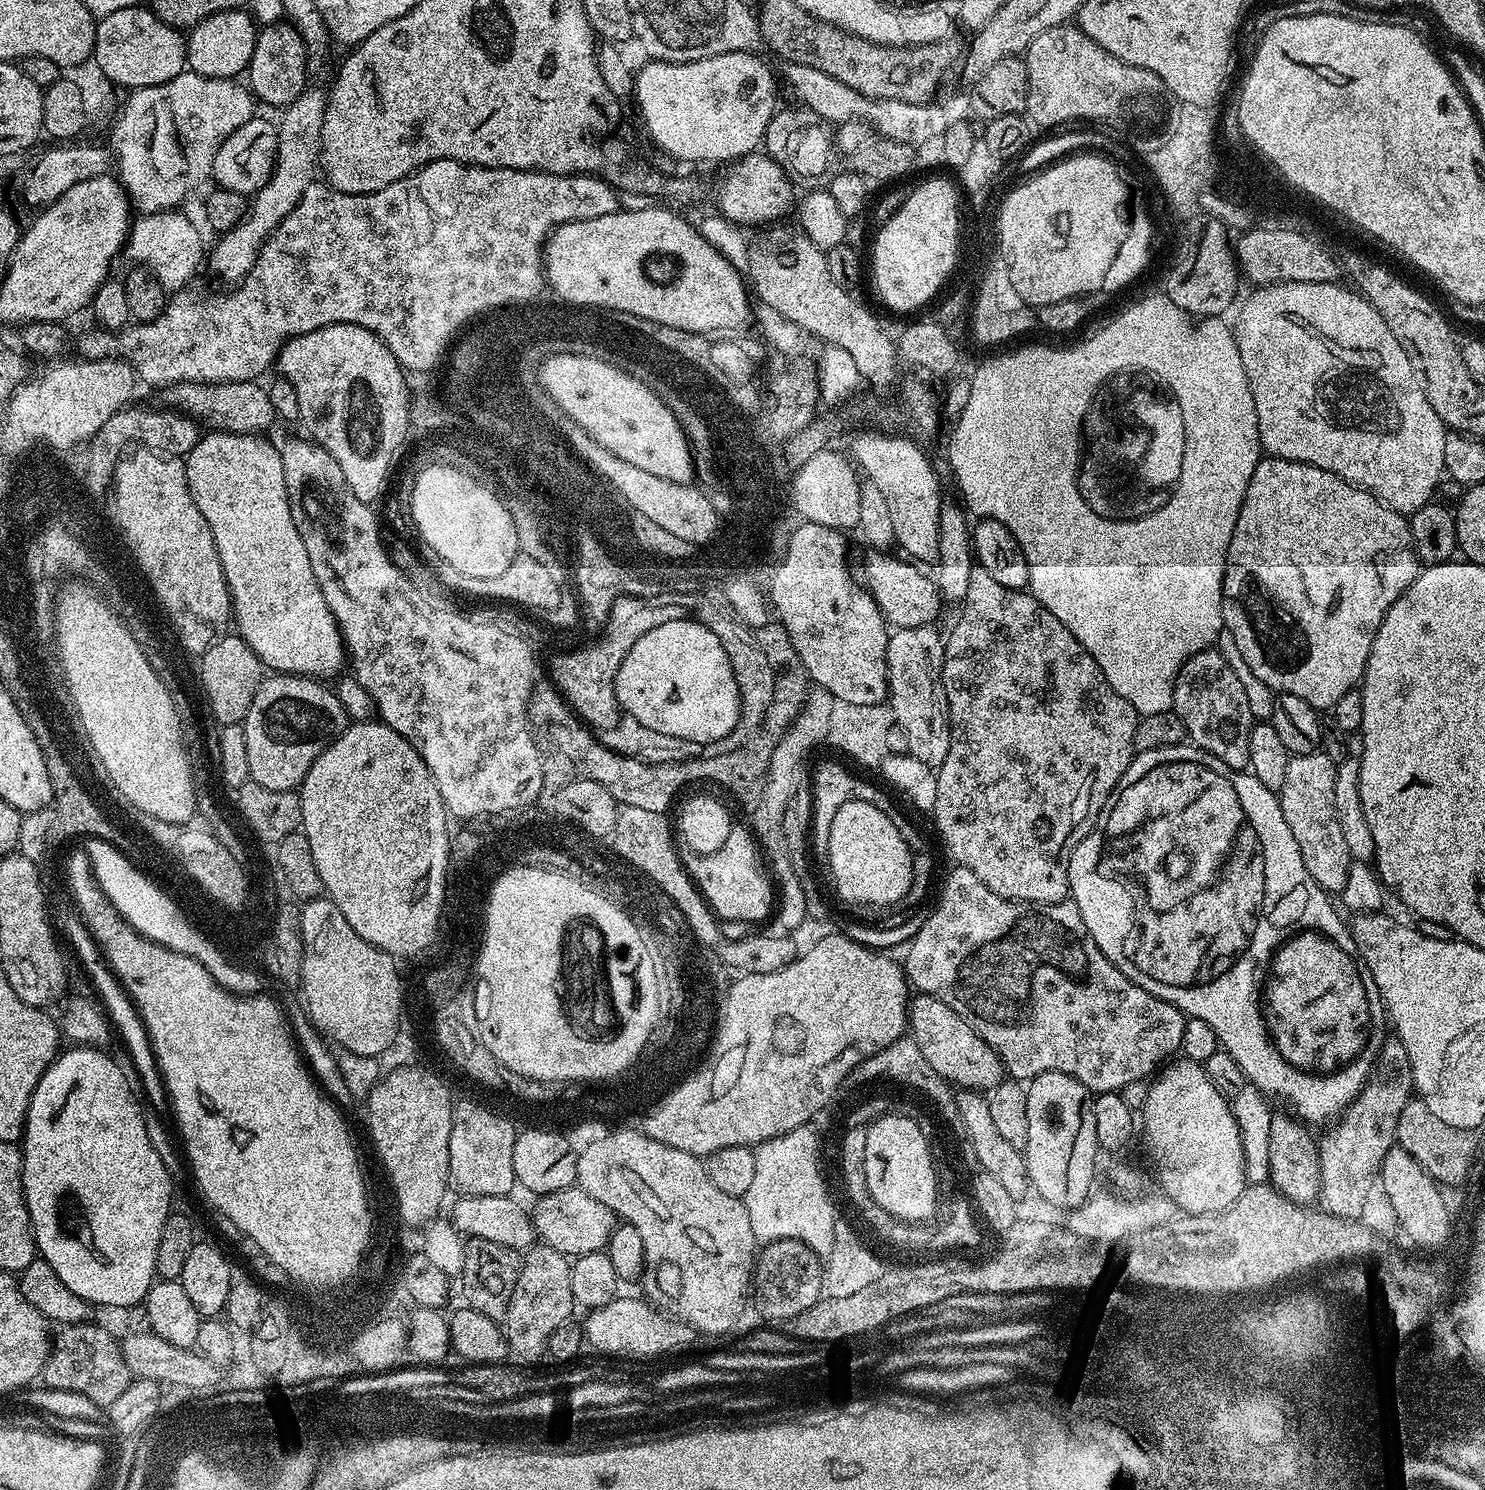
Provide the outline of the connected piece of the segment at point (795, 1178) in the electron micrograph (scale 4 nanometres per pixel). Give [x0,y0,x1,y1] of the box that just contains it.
[742,1128,833,1252]

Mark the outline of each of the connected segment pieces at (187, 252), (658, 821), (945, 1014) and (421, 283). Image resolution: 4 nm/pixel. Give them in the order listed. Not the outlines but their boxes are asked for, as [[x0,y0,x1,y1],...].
[[126,210,206,290],[616,804,715,940],[910,994,1005,1090],[79,160,617,390]]

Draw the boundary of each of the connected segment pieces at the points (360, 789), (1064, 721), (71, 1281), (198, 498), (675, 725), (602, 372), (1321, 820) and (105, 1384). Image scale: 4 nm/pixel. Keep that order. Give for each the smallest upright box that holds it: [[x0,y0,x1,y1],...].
[[299,722,445,958],[930,566,1138,904],[22,1046,174,1306],[184,430,346,678],[616,618,742,746],[538,353,693,484],[1278,750,1354,894],[42,1322,134,1409]]

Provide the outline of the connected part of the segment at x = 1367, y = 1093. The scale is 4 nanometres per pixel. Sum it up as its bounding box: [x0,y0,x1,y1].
[1318,1039,1414,1222]

